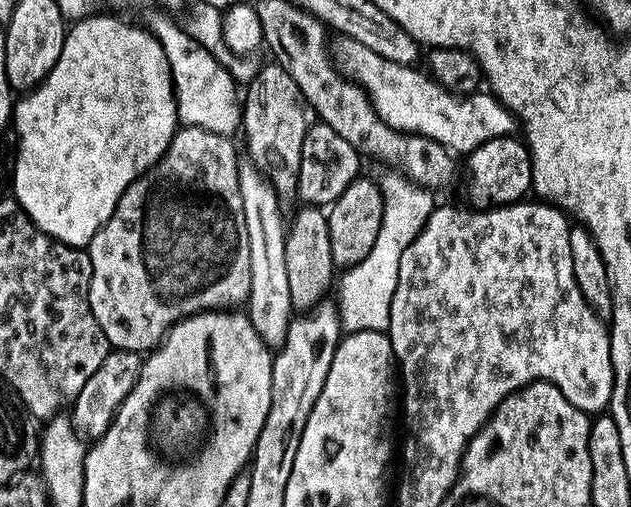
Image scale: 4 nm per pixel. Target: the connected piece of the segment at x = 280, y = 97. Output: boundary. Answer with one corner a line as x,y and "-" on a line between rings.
267,62
267,65
264,63
246,88
241,100
241,136
247,139
248,161
270,181
280,199
287,200
291,196
293,198
297,194
297,178
300,176
301,146
305,146
305,134
309,134
312,124
316,123
315,111
309,106
305,94
301,94
301,86
297,86
297,82
293,82
293,78
285,74
283,67
274,62

